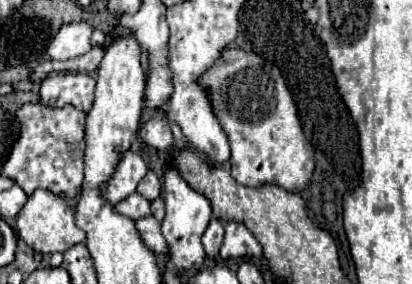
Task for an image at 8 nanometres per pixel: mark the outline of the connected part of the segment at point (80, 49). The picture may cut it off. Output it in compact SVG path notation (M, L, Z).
M76 22L76 24L66 24L58 30L54 40L48 46L48 56L54 60L70 60L86 54L92 44L92 26L88 22Z

